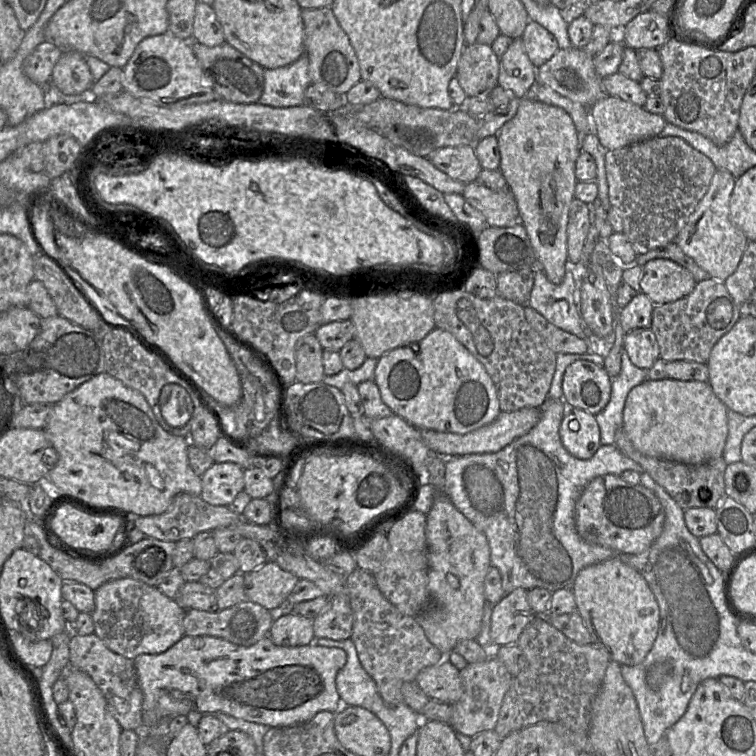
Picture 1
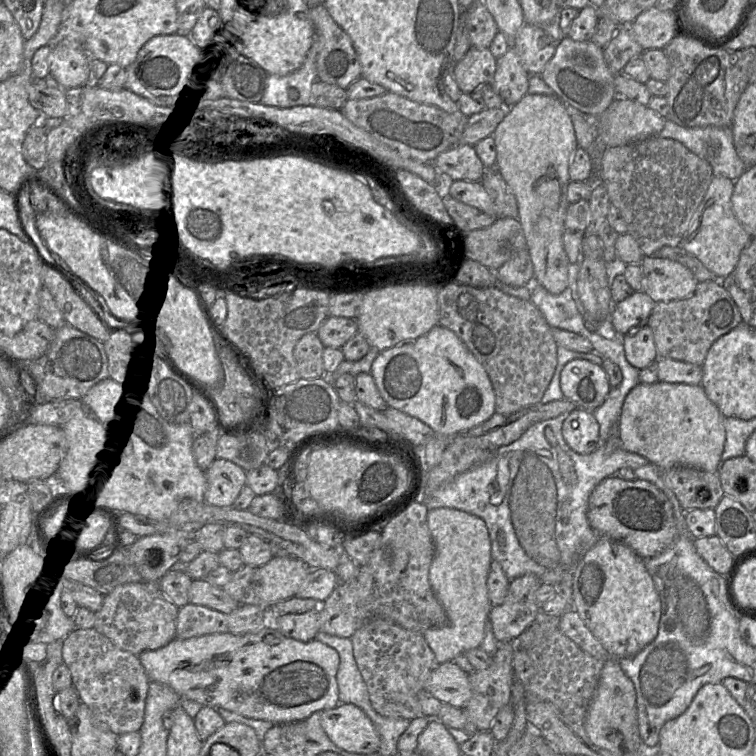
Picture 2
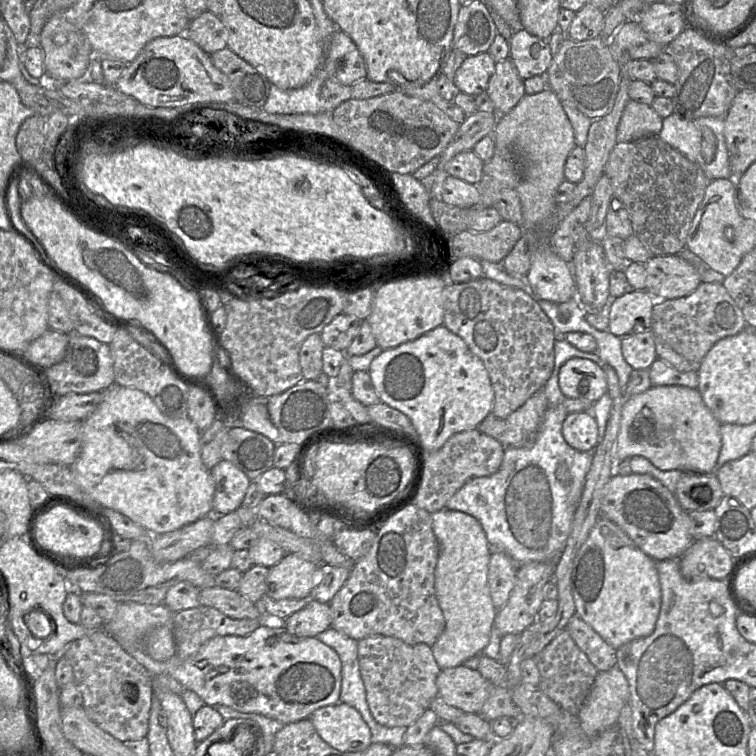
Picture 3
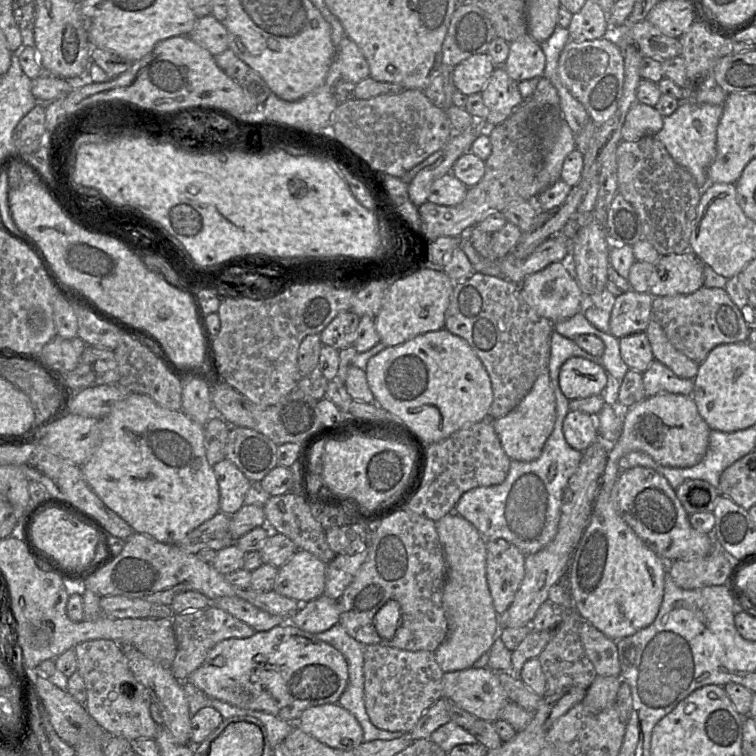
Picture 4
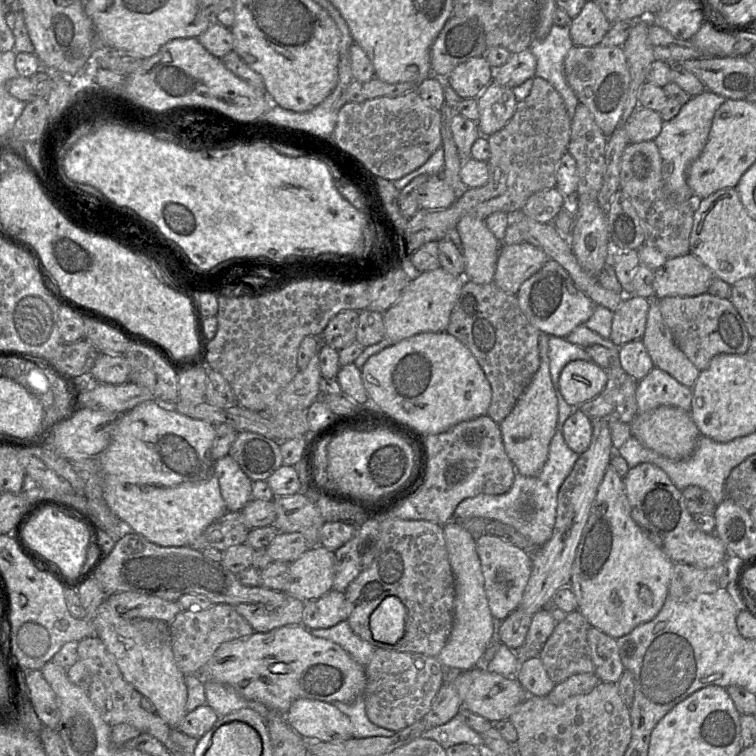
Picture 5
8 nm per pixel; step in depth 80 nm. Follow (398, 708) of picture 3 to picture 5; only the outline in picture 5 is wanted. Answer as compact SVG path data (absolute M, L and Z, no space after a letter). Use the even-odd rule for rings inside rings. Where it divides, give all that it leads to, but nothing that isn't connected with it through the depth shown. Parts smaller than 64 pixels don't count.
M376 647L365 667L365 711L381 728L398 732L421 720L446 681L446 669L437 657Z

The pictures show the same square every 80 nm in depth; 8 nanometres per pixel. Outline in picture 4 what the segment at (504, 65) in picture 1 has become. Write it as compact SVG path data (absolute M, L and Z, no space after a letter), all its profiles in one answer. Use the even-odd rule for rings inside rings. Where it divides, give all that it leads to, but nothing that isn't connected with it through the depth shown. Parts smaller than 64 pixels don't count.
M496 66L481 92L488 109L484 124L487 128L503 123L522 103L518 83L511 79L503 66Z

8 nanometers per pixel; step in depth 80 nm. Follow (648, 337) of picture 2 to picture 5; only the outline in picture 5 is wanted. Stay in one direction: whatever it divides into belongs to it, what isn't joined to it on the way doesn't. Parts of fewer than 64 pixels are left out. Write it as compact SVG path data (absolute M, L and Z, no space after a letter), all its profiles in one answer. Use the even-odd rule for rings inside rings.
M641 339L630 341L620 346L619 359L623 374L637 381L644 378L654 367Z

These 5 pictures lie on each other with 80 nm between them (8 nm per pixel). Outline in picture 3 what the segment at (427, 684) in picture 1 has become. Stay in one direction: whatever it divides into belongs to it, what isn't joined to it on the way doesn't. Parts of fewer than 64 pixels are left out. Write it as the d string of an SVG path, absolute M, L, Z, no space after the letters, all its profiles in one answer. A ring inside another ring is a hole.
M465 666L443 669L436 680L438 696L464 713L480 714L492 685L478 670Z

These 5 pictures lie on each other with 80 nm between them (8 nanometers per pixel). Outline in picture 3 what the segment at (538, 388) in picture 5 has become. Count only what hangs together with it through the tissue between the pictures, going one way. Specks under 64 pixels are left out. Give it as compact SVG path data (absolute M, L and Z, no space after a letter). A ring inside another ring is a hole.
M544 389L536 391L522 406L506 418L497 418L491 413L478 425L478 430L493 437L506 448L530 448L536 442L544 413L548 409L548 400Z

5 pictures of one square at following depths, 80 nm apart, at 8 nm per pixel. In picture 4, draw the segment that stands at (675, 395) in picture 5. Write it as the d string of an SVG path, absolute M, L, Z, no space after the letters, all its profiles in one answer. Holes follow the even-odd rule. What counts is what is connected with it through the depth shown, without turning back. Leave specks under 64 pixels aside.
M654 360L643 373L643 386L646 397L660 392L692 396L694 381L676 376L661 362Z

